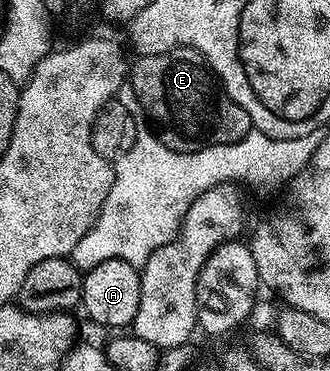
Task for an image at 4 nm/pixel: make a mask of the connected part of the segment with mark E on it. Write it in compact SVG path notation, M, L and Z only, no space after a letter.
M174 47L172 51L136 58L129 71L129 84L136 91L144 112L155 118L159 139L171 150L199 151L209 146L229 145L241 141L252 128L249 113L227 96L202 53L191 47Z

